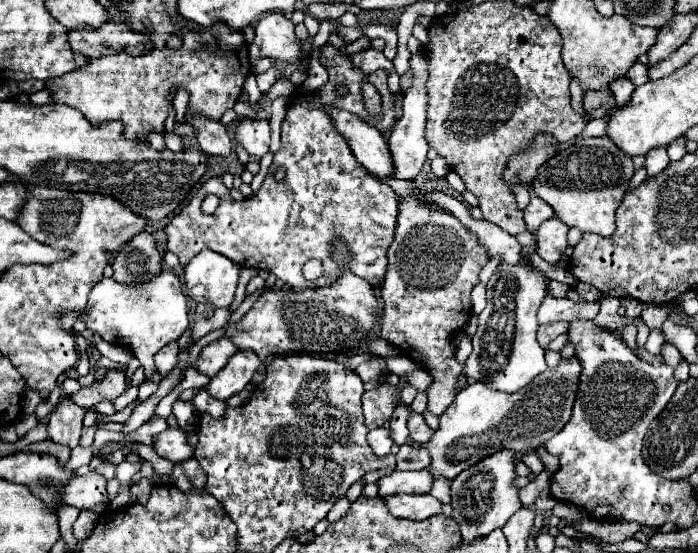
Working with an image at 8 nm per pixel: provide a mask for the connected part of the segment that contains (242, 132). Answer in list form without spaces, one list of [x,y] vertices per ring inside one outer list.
[[[254,118],[254,120],[242,120],[236,128],[236,140],[246,148],[248,154],[254,154],[256,158],[262,158],[270,148],[270,126],[266,118]]]

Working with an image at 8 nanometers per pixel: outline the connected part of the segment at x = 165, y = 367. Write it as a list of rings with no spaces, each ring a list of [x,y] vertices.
[[[166,344],[164,350],[156,352],[154,362],[156,362],[156,368],[162,376],[166,376],[172,370],[172,366],[176,364],[176,356],[178,356],[178,344]]]

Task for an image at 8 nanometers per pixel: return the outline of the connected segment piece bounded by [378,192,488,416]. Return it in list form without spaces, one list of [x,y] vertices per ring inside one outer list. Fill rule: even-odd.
[[[420,192],[402,198],[394,242],[388,248],[388,270],[382,282],[384,310],[378,328],[384,340],[432,376],[426,394],[428,410],[436,416],[440,416],[460,392],[458,378],[464,374],[464,364],[456,360],[452,340],[470,322],[470,292],[488,262],[486,250],[476,242],[476,236],[448,212],[424,208]]]

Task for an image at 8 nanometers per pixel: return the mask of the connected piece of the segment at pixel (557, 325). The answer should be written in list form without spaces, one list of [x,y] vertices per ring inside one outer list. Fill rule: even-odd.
[[[554,322],[554,324],[542,324],[538,328],[538,342],[542,348],[548,348],[548,344],[560,336],[560,334],[566,334],[566,328],[568,328],[568,322]]]

